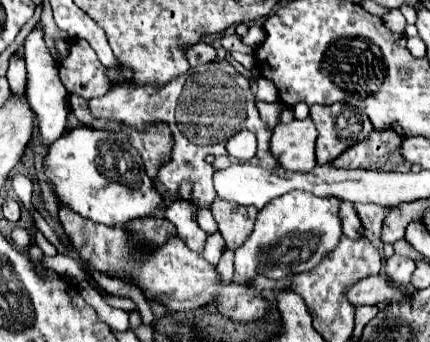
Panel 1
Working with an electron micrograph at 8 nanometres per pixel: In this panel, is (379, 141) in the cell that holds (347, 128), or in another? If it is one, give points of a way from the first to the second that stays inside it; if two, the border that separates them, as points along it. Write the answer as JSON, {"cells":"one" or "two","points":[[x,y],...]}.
{"cells":"two","points":[[330,163],[337,156],[342,155],[347,148],[351,148],[351,146],[366,140],[374,129]]}

